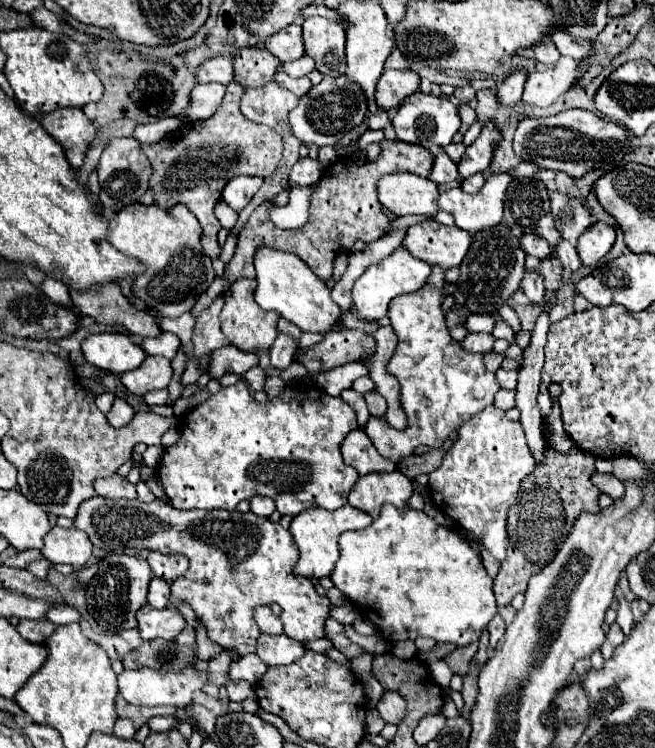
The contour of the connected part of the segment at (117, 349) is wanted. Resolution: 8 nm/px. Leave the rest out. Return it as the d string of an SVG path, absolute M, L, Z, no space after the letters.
M97 333L83 341L85 359L101 369L125 373L139 367L147 353L125 333Z

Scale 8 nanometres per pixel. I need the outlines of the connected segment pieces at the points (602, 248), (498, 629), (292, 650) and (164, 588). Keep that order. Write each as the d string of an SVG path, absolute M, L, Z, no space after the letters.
M597 221L593 227L589 227L577 241L577 253L583 261L583 265L595 265L601 257L607 255L607 251L615 243L615 227Z
M495 615L491 621L489 621L489 633L491 633L491 649L497 645L497 641L505 635L505 621L501 619L501 615Z
M261 635L257 639L257 655L263 663L269 667L279 667L279 665L289 665L301 655L305 655L305 645L299 641L289 639L287 635Z
M153 577L151 583L149 583L149 597L147 597L147 603L155 609L165 609L167 607L167 601L169 601L169 583L165 583L165 579L157 579Z

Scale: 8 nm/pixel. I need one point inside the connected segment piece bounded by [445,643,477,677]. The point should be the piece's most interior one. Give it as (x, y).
(458, 661)

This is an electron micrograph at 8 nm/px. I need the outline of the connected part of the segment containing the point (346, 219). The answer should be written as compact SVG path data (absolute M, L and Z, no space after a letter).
M383 139L381 153L377 161L357 161L349 155L339 157L331 167L327 167L325 175L313 185L311 195L311 207L309 207L309 221L299 229L279 229L269 219L269 207L271 203L263 203L253 211L247 225L239 233L239 243L233 259L225 265L225 279L227 283L235 283L241 277L255 277L253 267L253 255L259 247L289 251L295 255L301 255L301 259L313 269L313 273L319 275L319 279L327 281L333 273L333 261L339 253L351 253L353 243L357 239L363 241L375 241L389 229L389 217L383 213L381 203L377 201L377 189L375 183L385 173L393 171L411 171L421 177L429 177L433 169L435 157L429 149L417 145L417 143L401 143L399 139Z

